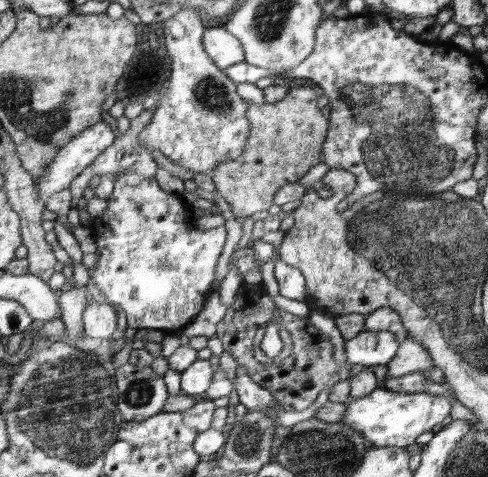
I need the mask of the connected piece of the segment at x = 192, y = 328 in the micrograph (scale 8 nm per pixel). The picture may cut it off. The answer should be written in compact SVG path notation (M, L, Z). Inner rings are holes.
M218 292L210 294L202 311L194 318L194 322L188 328L182 329L182 337L199 337L208 340L215 336L218 323L224 318L228 307L220 303Z

